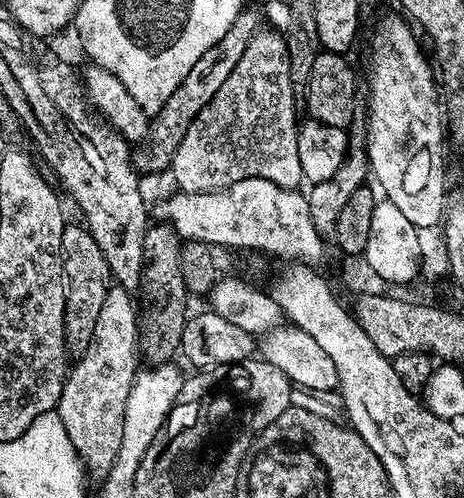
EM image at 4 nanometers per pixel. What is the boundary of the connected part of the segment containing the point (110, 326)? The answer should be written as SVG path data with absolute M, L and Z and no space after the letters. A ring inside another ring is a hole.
M119 284L108 287L108 295L102 304L102 312L98 312L98 324L94 324L94 336L90 340L90 348L75 359L69 369L68 377L64 379L62 396L56 405L56 413L60 415L66 428L66 436L70 436L70 444L74 444L81 463L87 473L96 478L107 479L120 452L122 432L124 431L124 409L126 400L132 391L132 382L138 373L138 306L132 303L127 289Z

